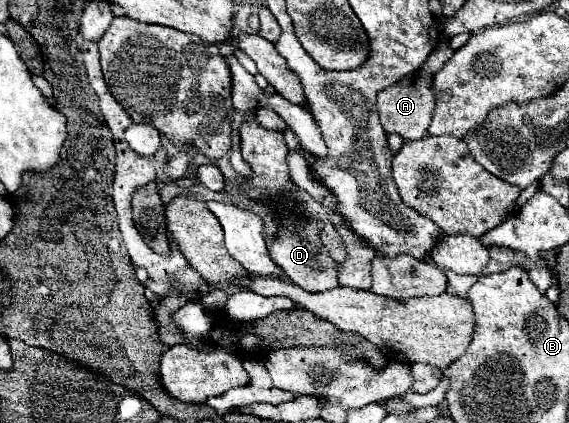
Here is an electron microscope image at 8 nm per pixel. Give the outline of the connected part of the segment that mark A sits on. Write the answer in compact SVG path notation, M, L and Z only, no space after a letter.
M449 41L437 45L437 49L431 51L431 55L427 57L427 61L423 63L421 69L403 77L401 81L383 89L377 95L377 109L379 109L379 117L381 117L381 125L383 125L385 133L399 133L407 141L415 141L415 139L421 139L427 135L427 129L429 129L429 123L433 117L433 109L435 109L433 77L435 77L435 71L439 71L447 63L447 59L451 59L453 53L455 51L451 51Z

